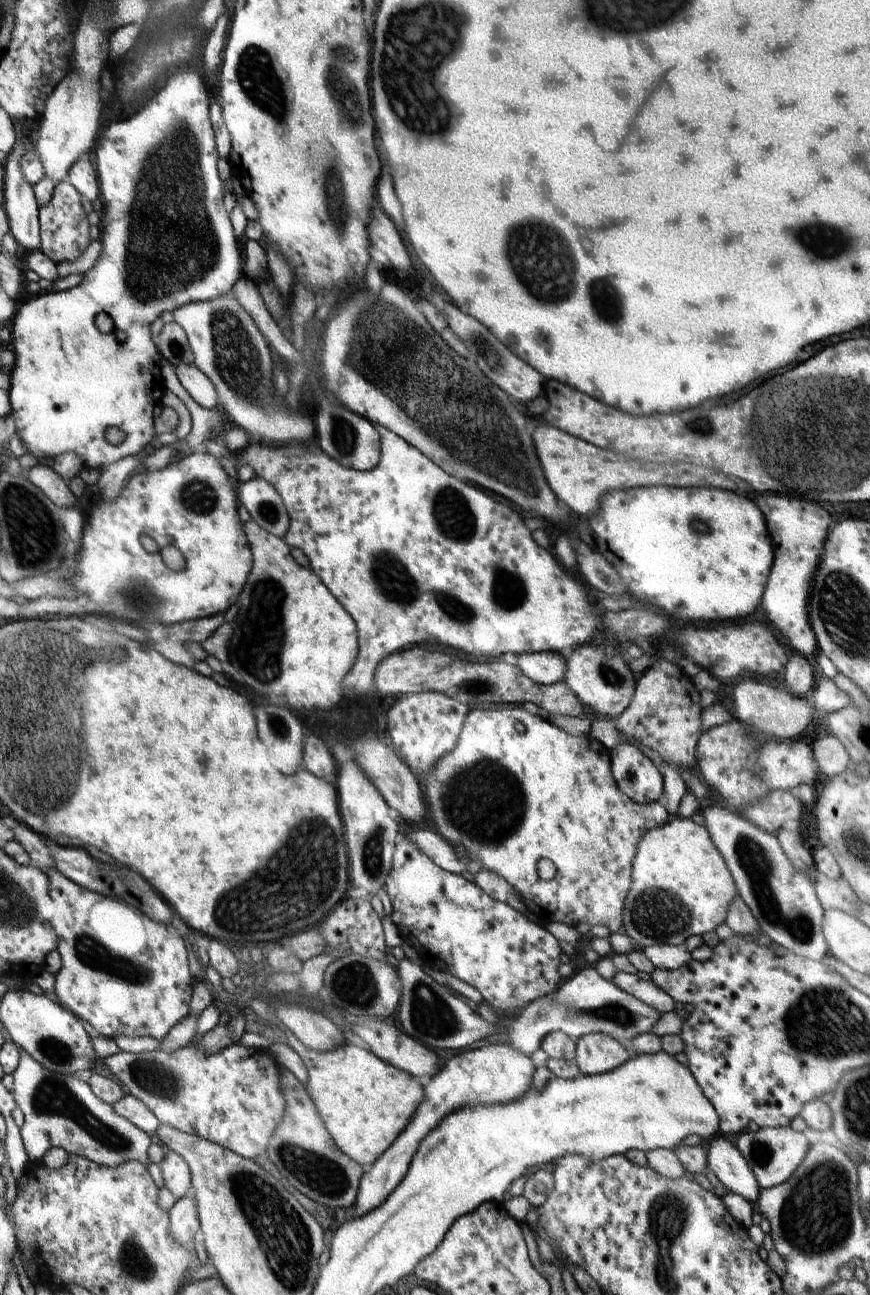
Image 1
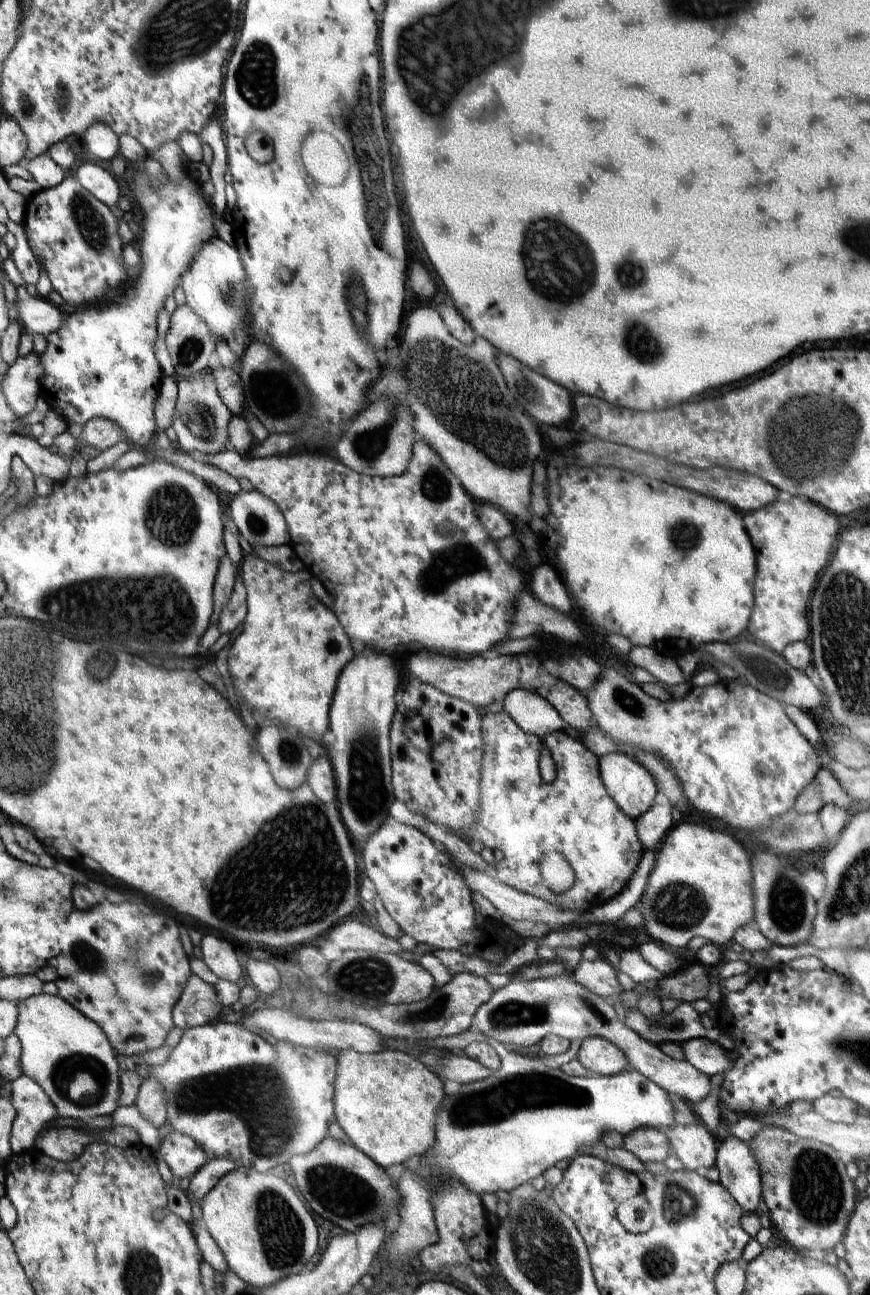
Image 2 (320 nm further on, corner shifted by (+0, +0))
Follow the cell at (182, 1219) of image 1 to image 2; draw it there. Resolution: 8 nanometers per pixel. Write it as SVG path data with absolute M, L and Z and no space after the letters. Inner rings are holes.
M220 1157L207 1160L206 1164L190 1177L188 1191L192 1192L192 1196L200 1204L202 1198L216 1186L220 1178L240 1167L242 1166L231 1158Z

